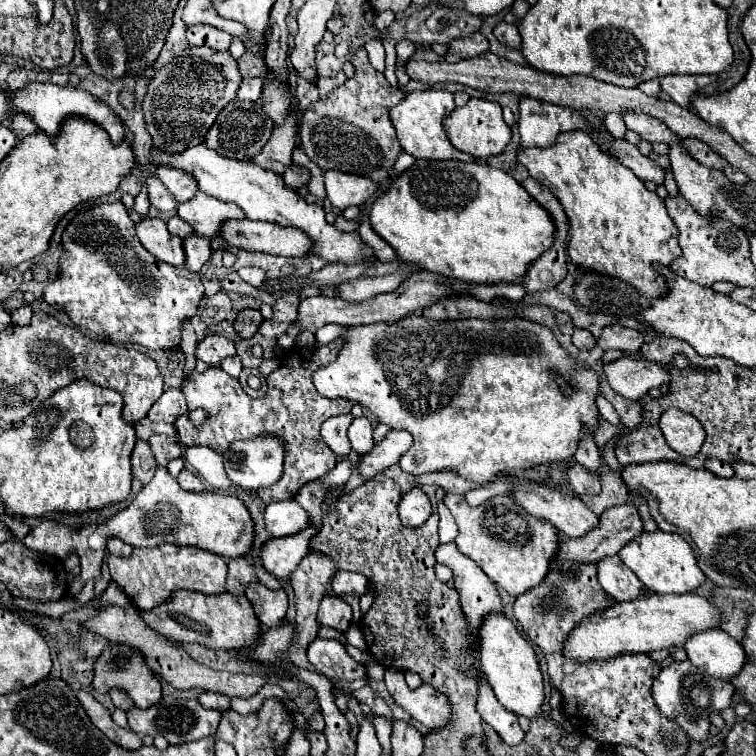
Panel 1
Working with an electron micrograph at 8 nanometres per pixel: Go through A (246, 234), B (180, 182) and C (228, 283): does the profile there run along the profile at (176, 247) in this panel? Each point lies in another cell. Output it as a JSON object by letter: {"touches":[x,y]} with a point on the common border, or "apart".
{"A":"apart","B":"apart","C":"apart"}

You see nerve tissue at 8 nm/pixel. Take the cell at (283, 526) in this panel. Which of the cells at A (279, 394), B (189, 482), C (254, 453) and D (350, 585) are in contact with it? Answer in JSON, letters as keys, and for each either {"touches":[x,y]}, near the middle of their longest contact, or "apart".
{"A":{"touches":[280,500]},"B":"apart","C":"apart","D":"apart"}

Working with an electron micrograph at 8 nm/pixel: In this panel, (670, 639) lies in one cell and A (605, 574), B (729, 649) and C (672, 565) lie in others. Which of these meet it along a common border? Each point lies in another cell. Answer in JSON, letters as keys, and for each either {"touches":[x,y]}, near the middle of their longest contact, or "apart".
{"A":{"touches":[628,600]},"B":{"touches":[695,632]},"C":{"touches":[672,593]}}

